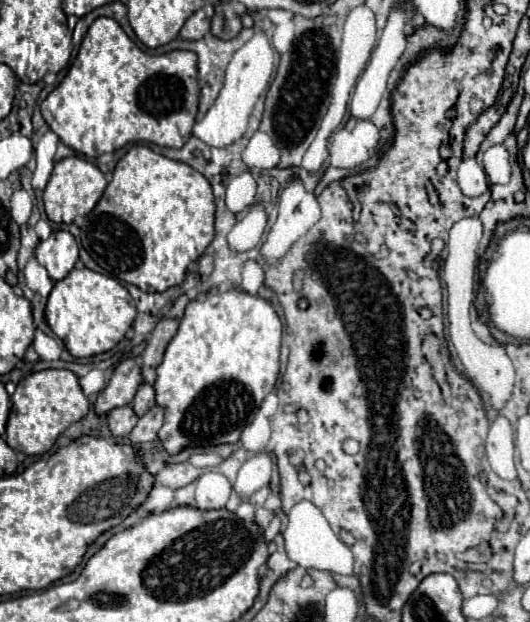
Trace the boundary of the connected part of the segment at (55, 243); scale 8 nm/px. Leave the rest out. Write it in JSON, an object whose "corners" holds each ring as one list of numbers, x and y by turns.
{"corners":[[55,231,47,241,41,241,35,249,37,261,47,269,53,281,63,279,79,259,79,247,75,237,67,231]]}

